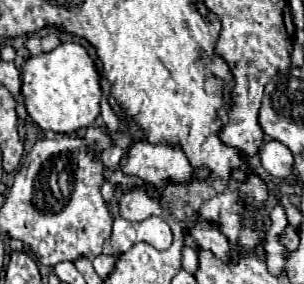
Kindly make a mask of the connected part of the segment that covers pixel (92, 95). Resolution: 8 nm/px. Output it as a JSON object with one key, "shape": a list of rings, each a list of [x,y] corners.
{"shape":[[[61,43],[49,53],[31,57],[21,69],[21,81],[27,113],[43,131],[75,133],[89,127],[99,115],[99,73],[93,59],[79,43]]]}

